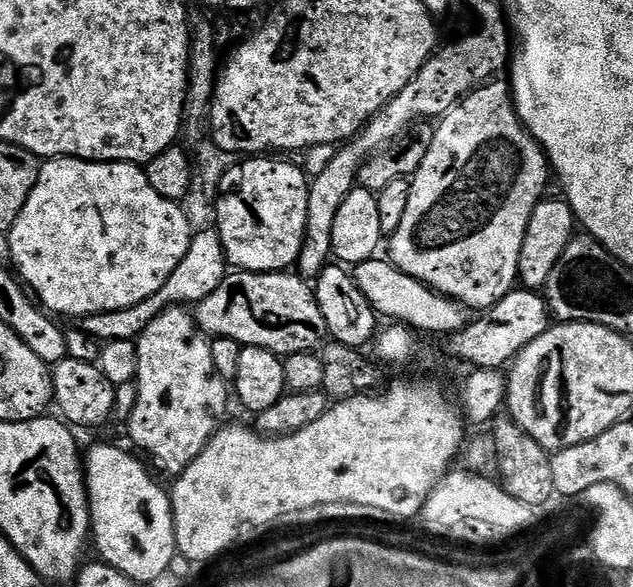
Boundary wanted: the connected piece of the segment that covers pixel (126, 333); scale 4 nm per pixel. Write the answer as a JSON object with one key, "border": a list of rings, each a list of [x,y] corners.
{"border":[[[217,229],[202,230],[199,234],[197,231],[191,237],[184,260],[180,260],[180,264],[176,264],[176,272],[172,272],[172,276],[168,276],[168,280],[164,284],[164,288],[160,288],[160,292],[156,292],[151,298],[132,308],[85,315],[81,319],[80,328],[84,332],[96,336],[103,344],[112,341],[135,341],[142,335],[144,328],[148,328],[148,324],[152,324],[152,320],[156,320],[156,316],[160,316],[171,306],[185,307],[190,304],[186,302],[197,304],[203,302],[208,296],[212,296],[212,292],[216,292],[216,288],[220,288],[227,273],[228,263],[224,244],[220,240]]]}

